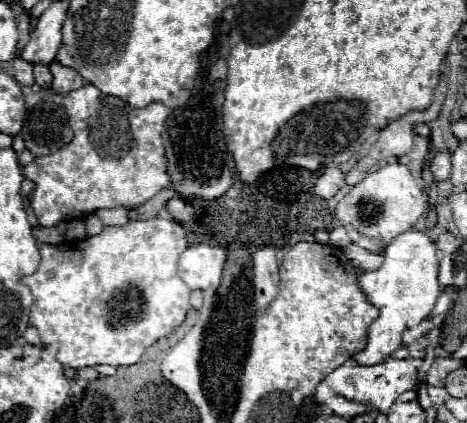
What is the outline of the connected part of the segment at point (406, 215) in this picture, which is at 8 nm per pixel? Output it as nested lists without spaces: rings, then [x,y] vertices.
[[[390,162],[370,172],[362,182],[358,182],[336,206],[336,216],[342,226],[346,226],[348,236],[354,244],[370,250],[382,252],[398,234],[410,230],[422,214],[428,210],[428,196],[418,188],[418,182],[410,174],[408,166],[400,162]]]

